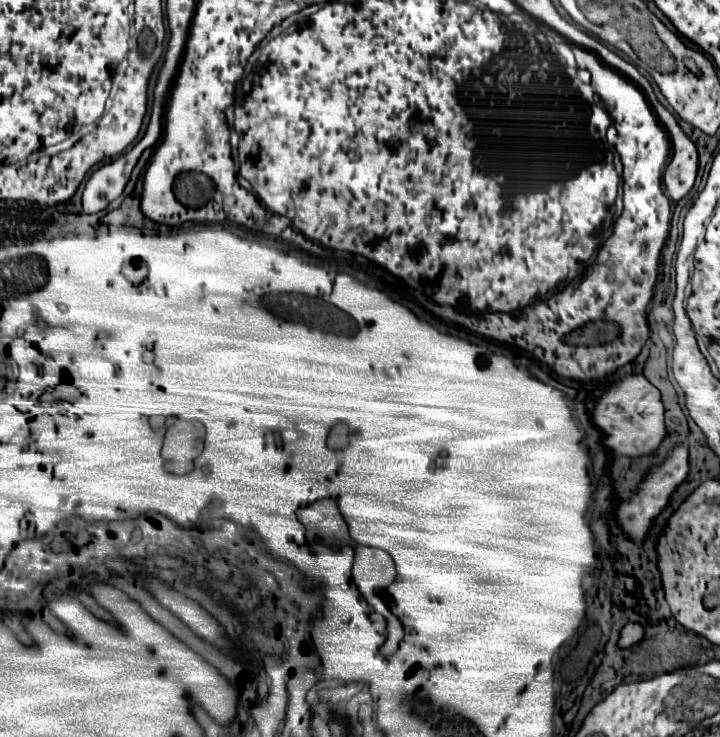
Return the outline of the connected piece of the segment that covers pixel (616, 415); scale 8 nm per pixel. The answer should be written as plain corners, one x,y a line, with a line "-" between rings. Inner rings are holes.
632,374
610,386
594,408
594,424
606,434
604,444
616,454
646,456
654,452
666,438
664,404
660,390
646,380
644,374

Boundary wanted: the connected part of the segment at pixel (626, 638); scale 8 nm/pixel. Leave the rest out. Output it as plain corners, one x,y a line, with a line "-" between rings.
628,624
622,632
620,632
620,646
632,646
638,640
642,640
644,636
644,628
642,624

